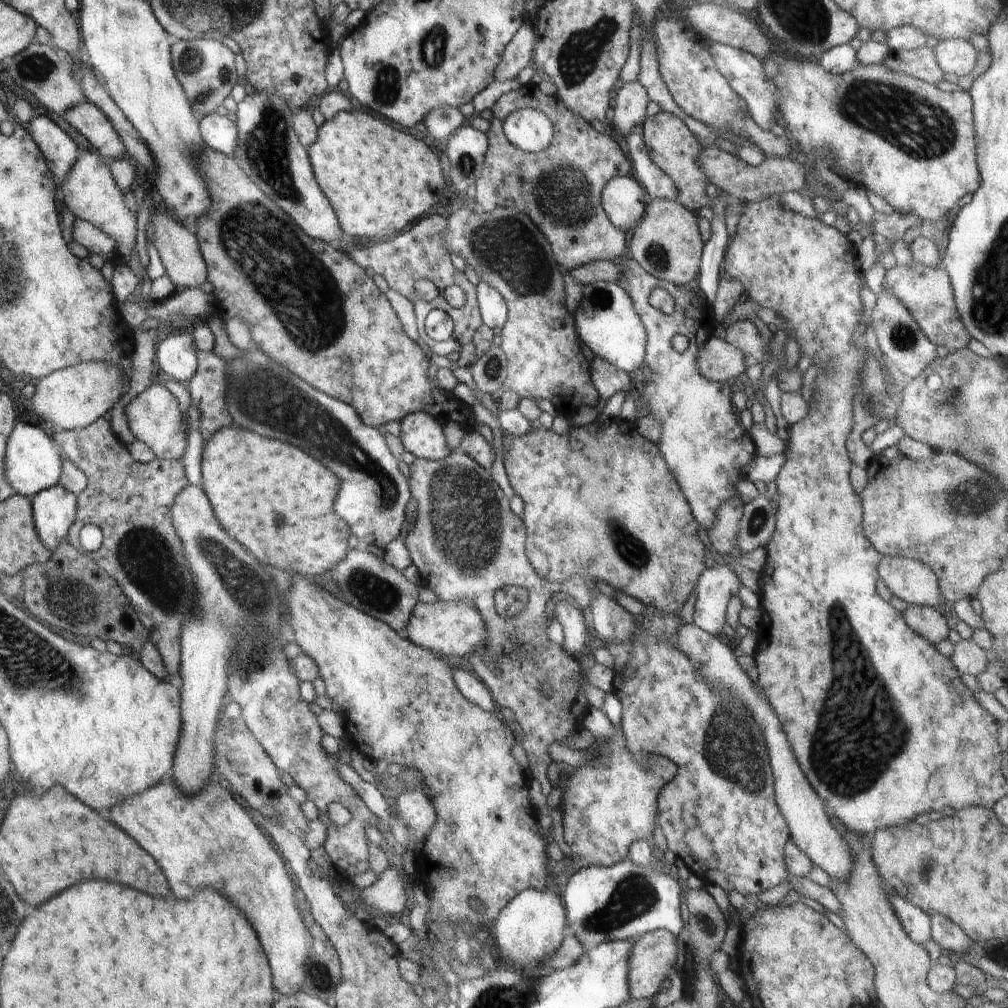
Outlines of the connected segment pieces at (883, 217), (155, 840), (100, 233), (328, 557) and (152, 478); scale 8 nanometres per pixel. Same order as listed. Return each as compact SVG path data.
M875 211L872 215L873 222L871 226L877 238L897 239L903 236L908 229L913 226L920 228L922 222L919 217L913 213L899 213L895 211L889 215Z
M209 782L206 790L194 798L182 798L174 786L156 786L142 796L128 798L112 810L112 820L124 828L134 840L140 840L156 860L160 860L160 868L168 876L168 884L178 900L192 898L202 888L212 888L222 896L228 896L252 924L256 924L256 932L260 932L260 940L264 940L264 948L268 948L268 956L272 956L272 968L276 968L276 988L282 994L290 996L300 991L305 981L304 963L313 950L313 938L302 924L302 918L294 906L294 888L288 878L284 860L276 854L274 846L262 834L262 830L254 824L250 814L238 804L238 800L221 785Z
M74 219L71 230L72 240L84 246L89 254L100 254L106 261L116 252L116 243L111 234L105 233L100 227L82 219Z
M236 426L222 427L205 442L200 466L200 486L209 498L212 496L212 504L216 504L216 520L220 520L220 524L224 524L224 528L228 528L228 532L232 532L232 536L236 536L236 540L240 540L240 544L244 544L260 562L264 560L268 566L296 574L306 574L308 570L308 576L318 576L346 556L350 528L332 510L338 480L328 468L300 448L280 440L262 438Z
M104 417L94 421L89 424L86 428L79 431L67 431L64 429L55 430L51 433L54 437L55 444L59 447L62 452L62 456L70 461L73 465L80 468L84 474L87 476L87 487L80 493L77 498L77 513L75 516L75 521L71 524L67 534L67 540L70 544L75 544L80 550L82 550L82 545L79 545L78 534L82 530L83 526L86 524L94 524L94 526L99 526L100 532L103 534L103 540L100 547L96 551L88 552L87 554L92 560L95 560L115 581L117 581L123 589L123 592L127 595L128 600L135 611L142 618L142 623L148 629L150 633L150 640L156 645L156 648L160 651L164 666L167 672L171 675L178 676L182 664L182 630L183 624L187 623L188 619L192 617L197 617L197 614L201 611L199 605L197 604L198 593L197 586L195 585L195 577L191 573L191 564L187 560L186 548L182 547L182 542L172 525L172 515L171 508L174 504L174 498L176 495L186 486L186 474L184 474L184 464L182 459L180 460L166 460L166 459L153 459L148 463L139 463L132 459L130 453L128 453L127 445L125 445L118 436L112 431L110 422L108 422Z

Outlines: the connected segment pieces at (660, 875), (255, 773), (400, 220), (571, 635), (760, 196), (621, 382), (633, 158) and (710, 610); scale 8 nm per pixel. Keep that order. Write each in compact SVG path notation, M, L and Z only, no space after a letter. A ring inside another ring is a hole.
M628 857L609 867L591 866L576 872L564 890L567 927L581 940L584 950L608 940L636 940L644 933L663 930L676 940L683 922L680 900L683 896L670 873L663 869L642 868Z
M221 718L217 729L215 767L228 782L228 788L232 788L232 792L238 796L243 796L252 810L257 812L261 824L264 819L272 819L296 836L308 832L310 822L304 818L299 805L288 796L288 787L282 783L279 769L241 718Z
M358 110L338 112L332 120L324 122L318 130L318 140L312 146L308 146L308 154L316 182L328 196L342 230L358 239L375 236L388 238L401 233L420 216L424 216L442 198L442 192L446 188L444 176L447 174L442 174L440 170L441 163L437 152L434 154L422 140L416 140L414 136L392 128L380 118L362 114Z
M566 600L558 602L554 612L554 617L558 618L564 629L565 640L562 648L578 659L584 644L586 645L591 641L587 634L582 611Z
M703 148L699 154L699 163L709 182L727 193L732 201L740 200L744 203L764 201L768 197L781 195L783 192L793 190L798 192L809 182L806 176L806 167L786 157L766 157L761 165L753 166L721 149Z
M596 356L590 364L589 373L600 398L608 400L617 392L627 394L632 389L630 388L632 380L627 375L627 372L616 370L616 368L606 363L604 359Z
M638 125L627 138L628 155L632 168L634 168L634 177L652 200L668 199L679 202L676 185L665 172L662 172L659 166L650 160L644 149L642 129L642 125Z
M729 566L707 568L697 580L693 623L715 637L723 635L728 601L738 595L740 586L740 579Z

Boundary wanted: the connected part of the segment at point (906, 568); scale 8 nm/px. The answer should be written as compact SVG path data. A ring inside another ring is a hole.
M902 556L883 557L877 571L893 595L909 604L942 608L938 577L927 564Z

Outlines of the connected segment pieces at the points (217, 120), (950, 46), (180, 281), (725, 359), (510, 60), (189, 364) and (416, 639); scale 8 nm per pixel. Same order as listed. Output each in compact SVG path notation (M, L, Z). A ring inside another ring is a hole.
M212 113L200 119L200 132L206 146L233 157L237 128L226 115Z
M946 39L933 48L936 62L944 74L949 72L957 76L970 75L976 66L978 55L970 41L962 39Z
M155 203L155 206L157 208L151 218L156 230L154 245L165 268L165 274L172 280L176 291L185 288L200 289L207 281L207 263L204 260L198 237L184 225L176 222L172 215L162 212L159 204Z
M715 336L704 343L696 357L698 372L709 381L727 382L747 370L743 352Z
M525 22L504 49L494 73L495 80L498 82L514 80L525 66L534 65L532 55L534 45L534 27Z
M170 334L157 339L154 362L175 381L186 384L193 378L198 366L195 339L189 334Z
M439 599L434 603L426 604L418 601L403 635L406 635L415 645L436 652L441 657L458 655L466 660L466 656L469 656L470 652L475 651L487 639L485 634L483 618L480 618L480 614L473 606L468 603L462 604L456 601L449 603ZM440 610L448 624L442 622L440 626Z

